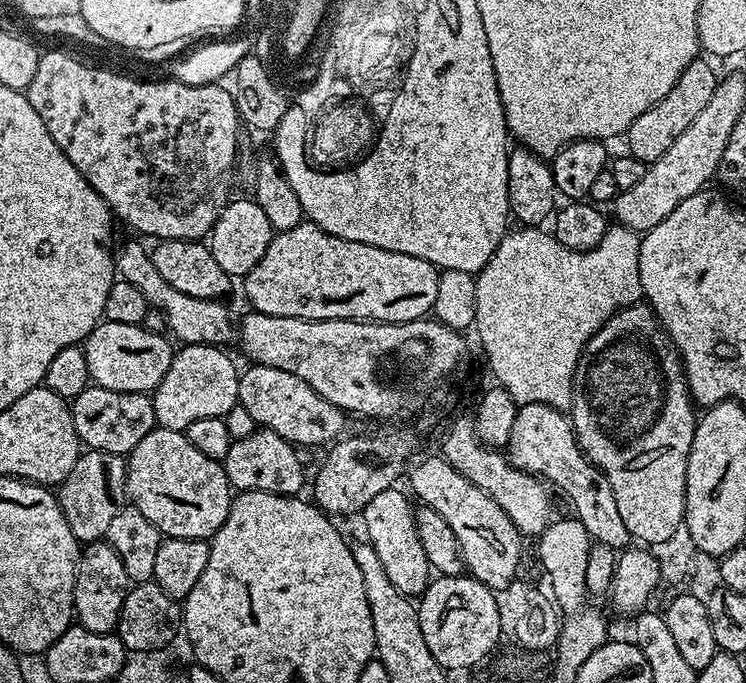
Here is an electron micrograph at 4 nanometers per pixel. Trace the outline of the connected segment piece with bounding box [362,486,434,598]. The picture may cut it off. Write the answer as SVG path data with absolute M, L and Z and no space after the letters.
M393 486L382 490L382 494L378 494L364 507L363 535L374 546L386 575L390 577L390 582L394 582L396 589L409 598L419 598L427 590L434 573L428 565L426 550L422 550L422 541L418 538L413 501L407 495L404 497L398 489Z

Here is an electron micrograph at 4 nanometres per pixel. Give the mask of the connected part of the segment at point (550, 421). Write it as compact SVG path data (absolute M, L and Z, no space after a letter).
M545 404L519 405L506 445L506 455L518 470L543 478L553 489L561 488L576 511L573 512L574 519L586 526L586 534L590 534L597 545L624 550L633 543L618 511L610 478L606 478L599 466L588 461L576 441L576 431L572 429L567 411Z

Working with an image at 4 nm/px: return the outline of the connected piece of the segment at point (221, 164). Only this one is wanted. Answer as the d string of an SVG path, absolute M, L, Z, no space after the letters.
M47 52L41 55L38 62L38 71L34 74L34 82L26 90L26 95L30 106L34 106L34 111L38 113L38 118L42 118L42 123L46 125L46 130L50 130L50 138L54 138L58 150L74 162L78 174L94 186L94 190L103 200L108 203L108 208L112 211L113 217L124 224L129 224L141 237L156 236L157 241L162 240L199 240L203 241L208 233L212 231L214 222L218 218L221 208L229 199L228 175L232 172L232 167L236 164L236 147L240 144L240 128L242 121L239 110L236 109L233 93L227 88L223 88L223 83L208 85L184 85L175 78L157 78L151 82L131 80L125 74L111 69L94 69L75 55L67 56L64 52Z

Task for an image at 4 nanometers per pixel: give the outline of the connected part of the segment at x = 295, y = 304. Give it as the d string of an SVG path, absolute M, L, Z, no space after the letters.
M305 222L294 226L294 230L275 233L270 246L266 246L266 254L262 254L258 266L254 266L254 270L250 270L248 275L243 277L242 284L244 284L244 296L252 303L249 305L253 312L286 318L306 318L307 320L371 320L377 324L405 324L411 320L423 320L431 313L434 298L438 294L440 274L441 269L435 268L422 258L414 258L414 254L398 254L394 250L382 250L378 246L366 246L366 242L350 242L346 238L338 238L322 230L314 223Z

